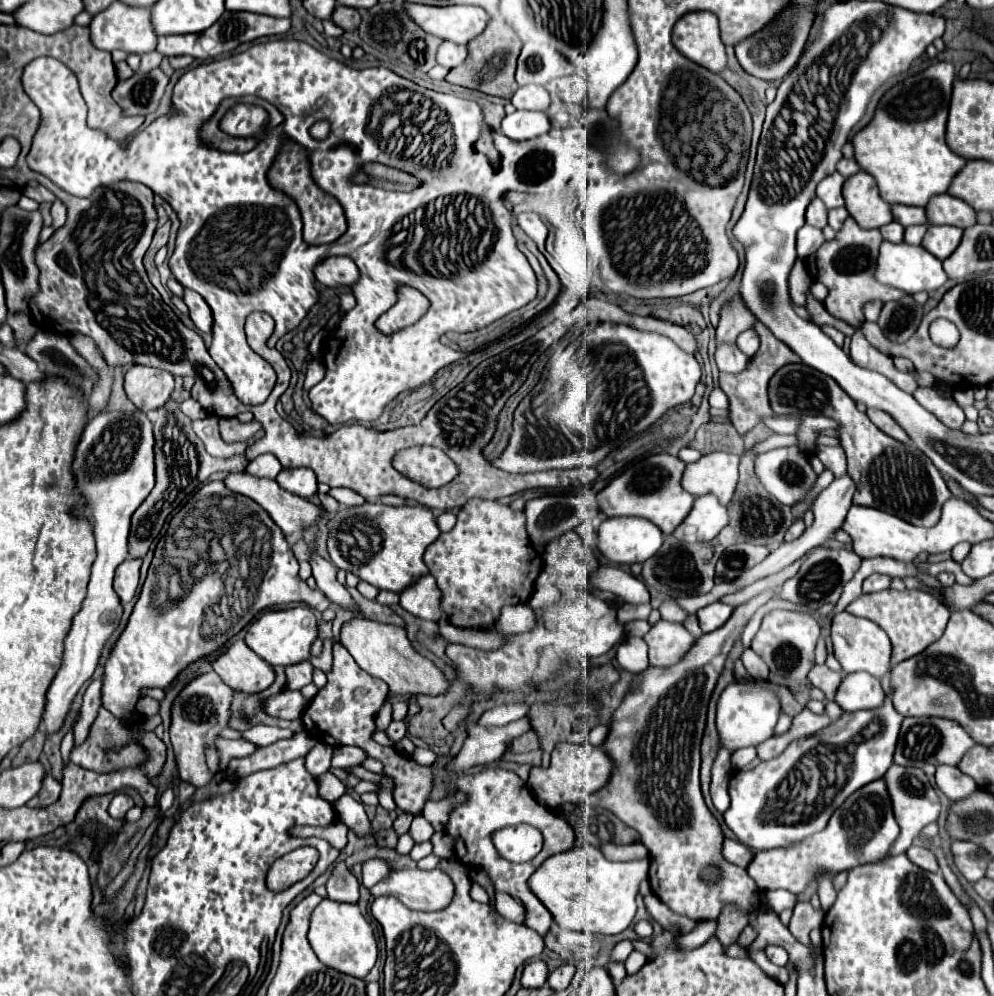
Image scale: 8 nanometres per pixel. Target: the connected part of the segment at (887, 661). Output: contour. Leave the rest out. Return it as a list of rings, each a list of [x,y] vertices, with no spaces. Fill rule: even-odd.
[[[839,612],[833,616],[831,638],[833,638],[835,656],[845,674],[869,672],[879,680],[891,674],[891,642],[875,622],[869,622],[867,618],[857,618],[849,612]]]

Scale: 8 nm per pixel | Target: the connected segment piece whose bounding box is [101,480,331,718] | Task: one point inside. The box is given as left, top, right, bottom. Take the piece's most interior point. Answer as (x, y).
(196, 597)

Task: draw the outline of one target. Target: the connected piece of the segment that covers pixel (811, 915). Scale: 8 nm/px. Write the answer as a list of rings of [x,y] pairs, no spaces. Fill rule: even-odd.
[[[795,904],[795,910],[793,910],[793,920],[789,922],[789,930],[791,934],[805,946],[809,947],[811,952],[816,956],[821,956],[822,947],[814,946],[809,940],[809,932],[817,926],[823,924],[823,914],[821,910],[815,910],[811,904]]]

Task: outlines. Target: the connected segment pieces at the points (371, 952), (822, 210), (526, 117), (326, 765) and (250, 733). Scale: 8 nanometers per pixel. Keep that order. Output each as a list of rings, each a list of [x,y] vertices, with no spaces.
[[[329,898],[321,900],[321,904],[311,914],[309,944],[323,964],[349,976],[365,978],[377,962],[377,942],[373,936],[373,928],[363,918],[357,904],[343,904]]]
[[[815,198],[815,200],[807,206],[805,220],[807,220],[807,224],[811,224],[811,226],[815,226],[815,228],[825,228],[825,226],[827,226],[827,208],[825,208],[825,204],[823,204],[819,198]]]
[[[515,110],[507,114],[501,122],[501,132],[511,140],[531,140],[551,130],[547,112],[533,110]]]
[[[315,744],[315,748],[305,756],[305,768],[311,776],[321,776],[323,772],[327,772],[331,768],[331,754],[333,754],[333,746],[329,744]]]
[[[253,726],[249,730],[243,732],[243,738],[257,744],[257,746],[269,746],[273,742],[277,742],[279,738],[291,738],[293,732],[277,728],[277,726]]]

